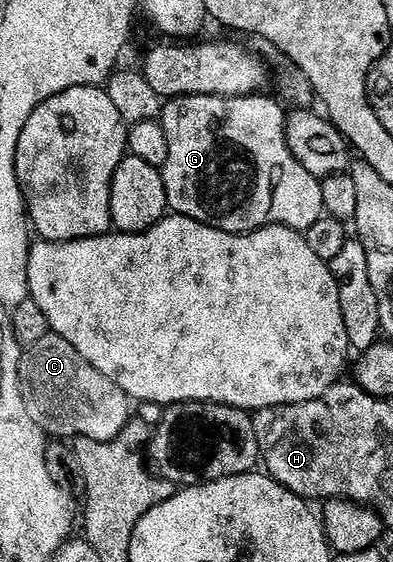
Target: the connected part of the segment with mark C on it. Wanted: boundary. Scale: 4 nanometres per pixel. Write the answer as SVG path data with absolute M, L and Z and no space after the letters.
M48 334L41 342L33 342L19 357L19 385L25 398L25 406L29 410L29 418L37 422L37 426L51 438L93 438L97 442L109 442L125 430L125 426L133 419L133 401L122 392L116 384L109 382L97 366L89 366L65 338Z

